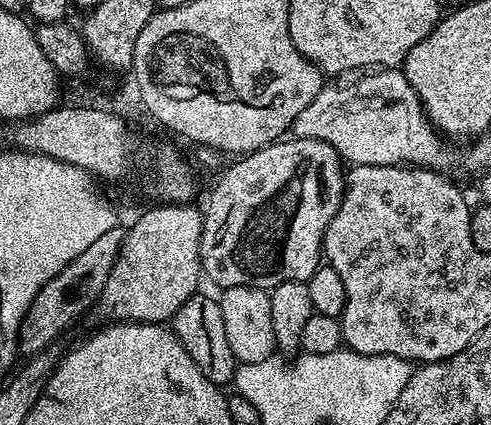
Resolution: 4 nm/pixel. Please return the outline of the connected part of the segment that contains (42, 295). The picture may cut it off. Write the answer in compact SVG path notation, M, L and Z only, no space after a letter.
M120 226L106 230L102 238L94 241L87 250L82 250L78 258L69 262L53 280L46 282L20 324L18 348L25 357L31 358L45 351L51 340L58 339L71 326L72 320L78 319L91 304L93 307L99 301L102 286L106 286L106 278L110 278L110 270L120 256L124 233L125 229Z

